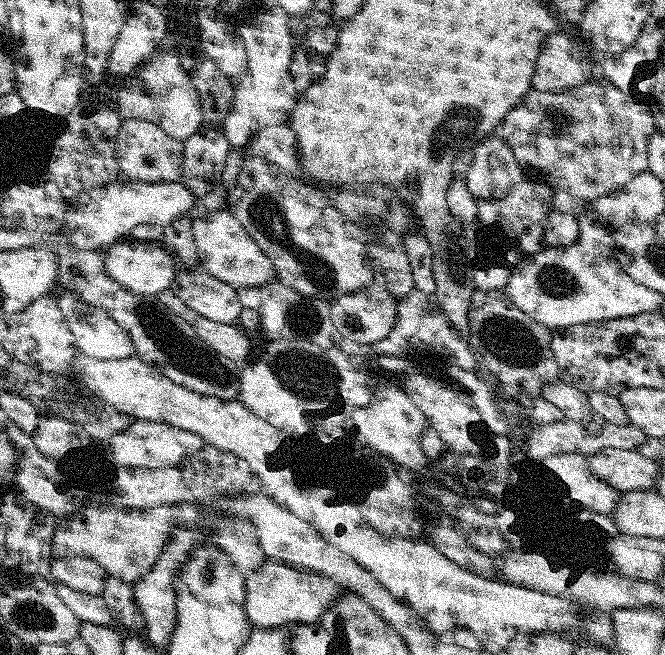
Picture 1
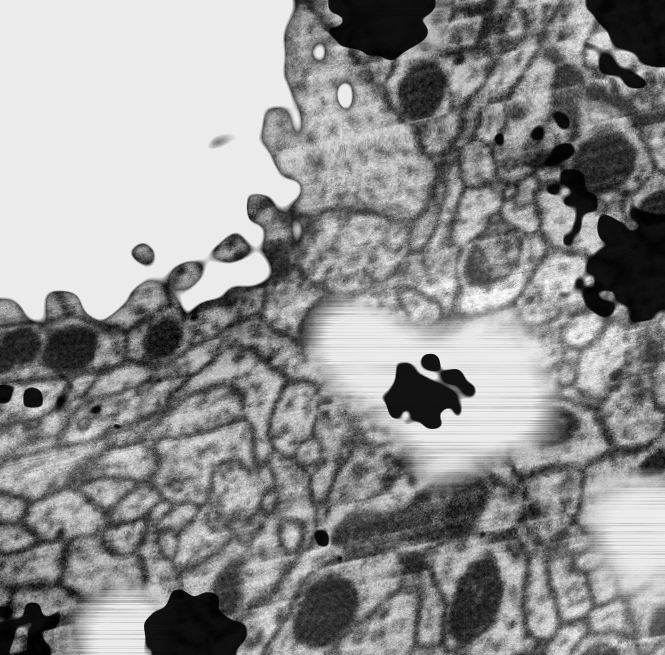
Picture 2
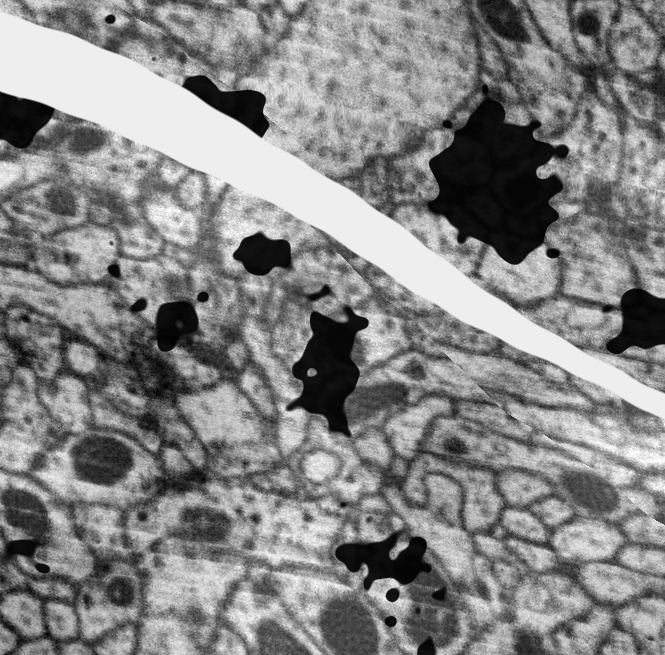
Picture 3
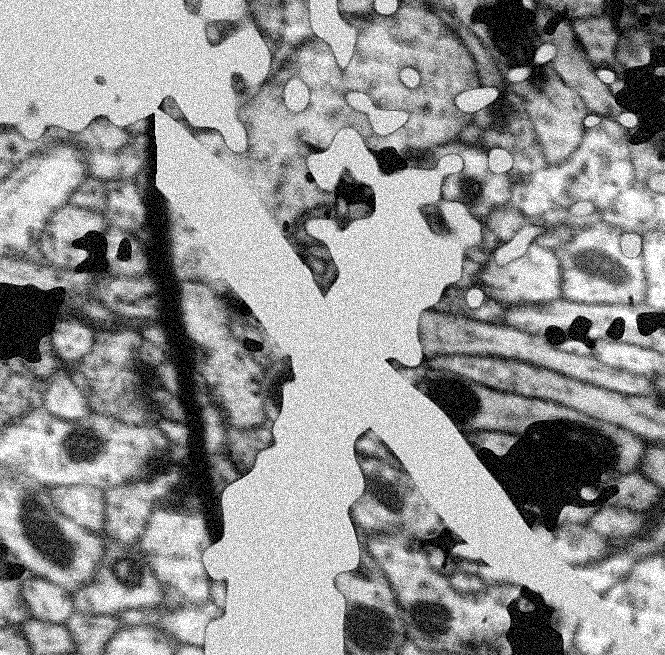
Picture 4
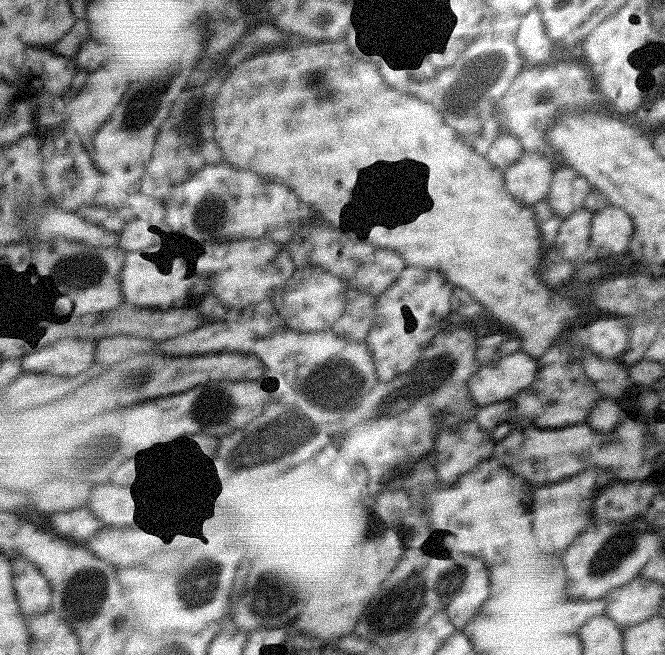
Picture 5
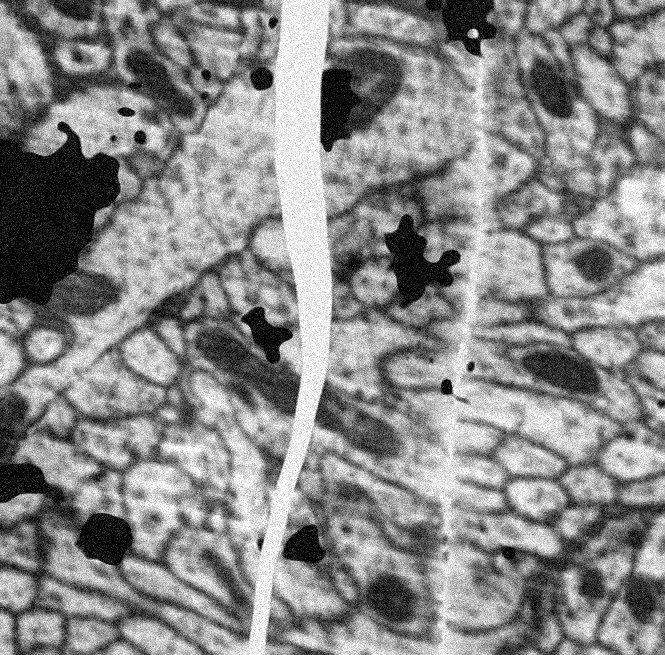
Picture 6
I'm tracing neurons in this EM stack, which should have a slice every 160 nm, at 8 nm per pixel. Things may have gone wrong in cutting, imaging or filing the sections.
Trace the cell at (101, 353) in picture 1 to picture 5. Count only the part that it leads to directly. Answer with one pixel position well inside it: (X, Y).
(607, 336)

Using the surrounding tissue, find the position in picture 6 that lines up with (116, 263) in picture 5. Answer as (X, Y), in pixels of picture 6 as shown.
(567, 254)

